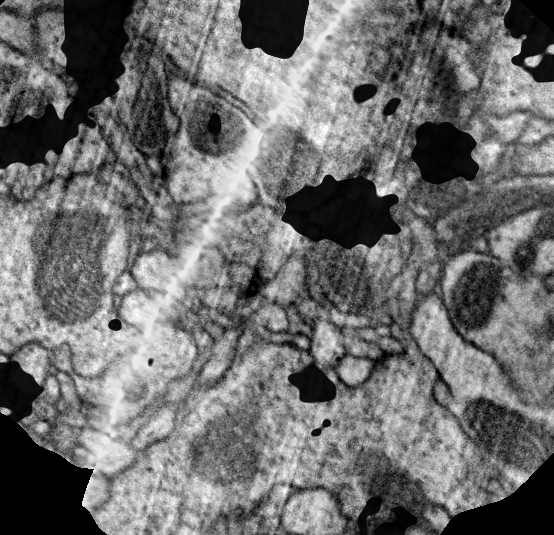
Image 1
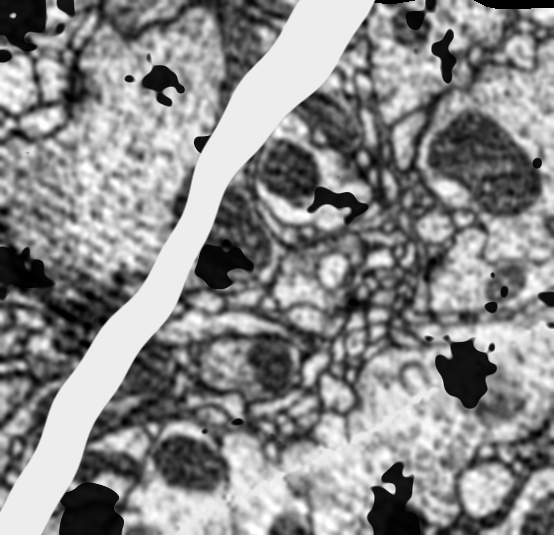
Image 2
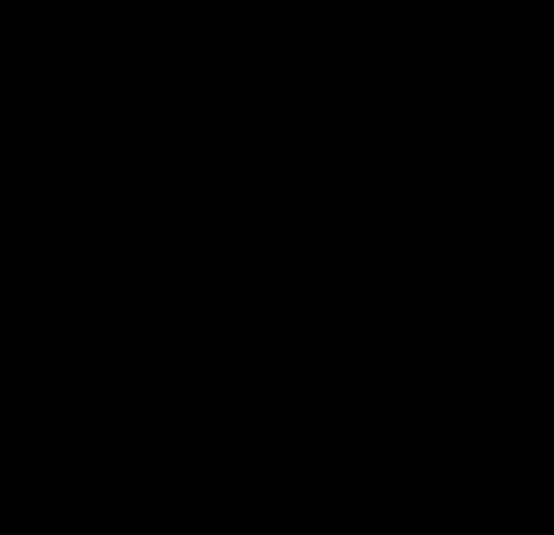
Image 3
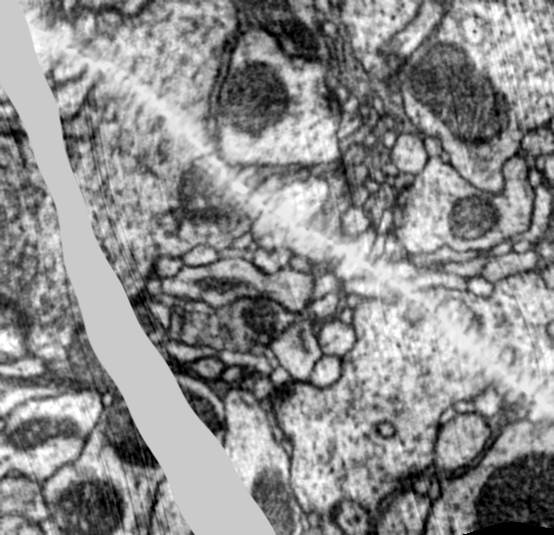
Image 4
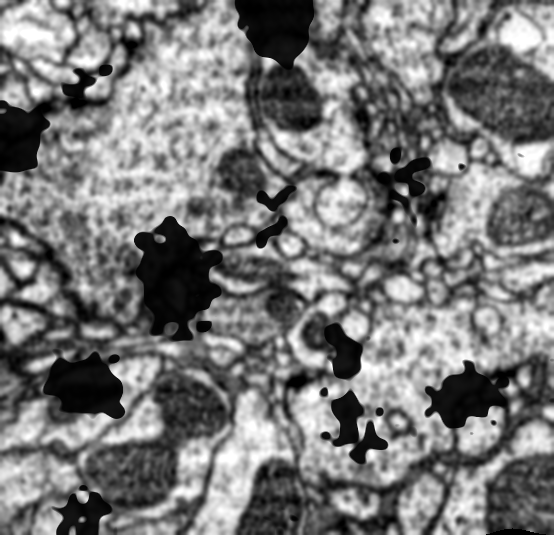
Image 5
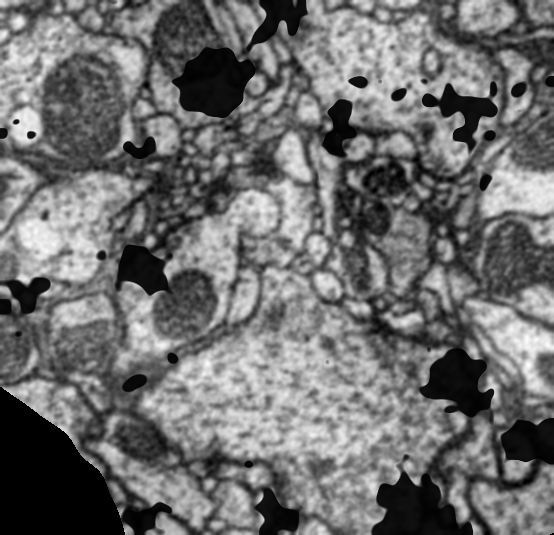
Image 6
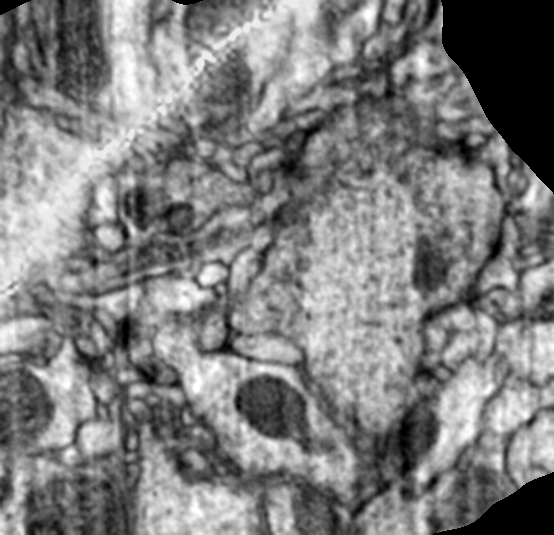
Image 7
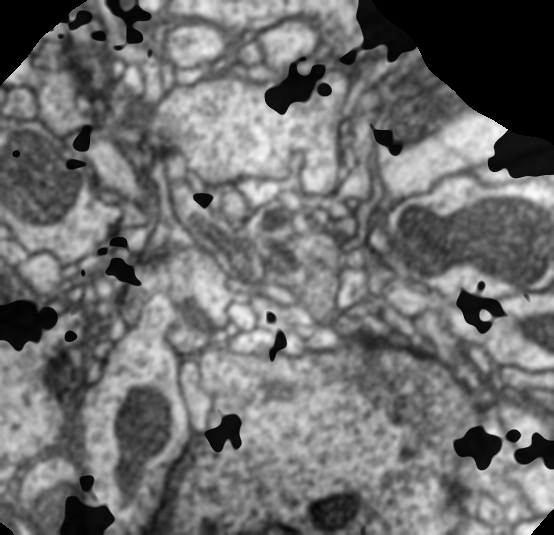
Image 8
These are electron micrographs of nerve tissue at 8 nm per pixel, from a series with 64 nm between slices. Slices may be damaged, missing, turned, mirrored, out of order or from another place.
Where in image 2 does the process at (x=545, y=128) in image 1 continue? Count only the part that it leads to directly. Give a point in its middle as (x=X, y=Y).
(x=8, y=367)

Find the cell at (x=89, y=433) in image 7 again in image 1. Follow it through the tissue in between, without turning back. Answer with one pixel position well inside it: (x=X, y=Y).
(x=156, y=271)

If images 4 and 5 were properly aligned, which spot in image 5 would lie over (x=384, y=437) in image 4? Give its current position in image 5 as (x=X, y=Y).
(x=399, y=428)

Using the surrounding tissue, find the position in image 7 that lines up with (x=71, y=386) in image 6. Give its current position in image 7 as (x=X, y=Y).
(x=353, y=518)

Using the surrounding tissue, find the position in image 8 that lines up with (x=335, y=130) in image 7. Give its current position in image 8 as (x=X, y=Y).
(x=422, y=372)

